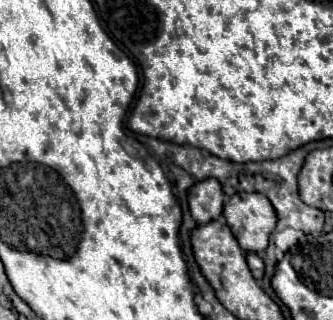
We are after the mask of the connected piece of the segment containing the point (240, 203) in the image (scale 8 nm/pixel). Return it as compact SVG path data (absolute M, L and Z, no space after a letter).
M233 194L223 206L223 216L245 252L267 248L269 234L275 228L275 210L263 194Z

